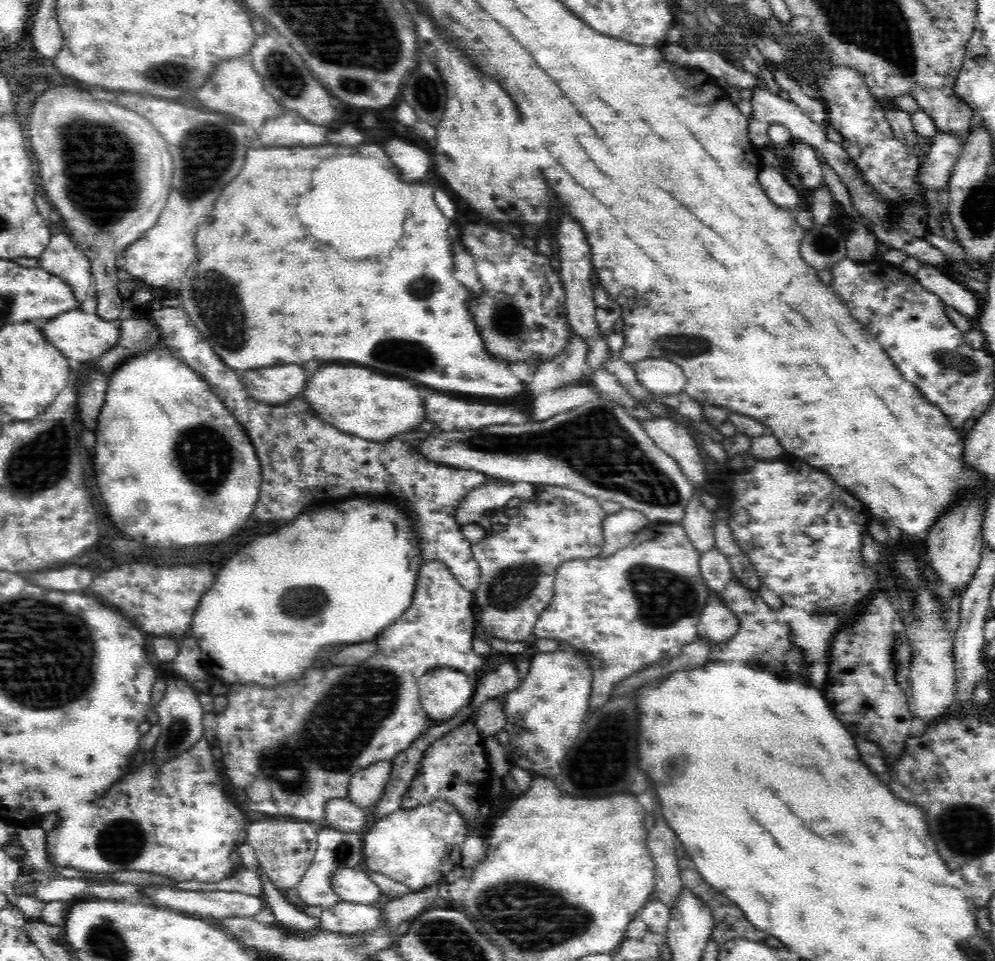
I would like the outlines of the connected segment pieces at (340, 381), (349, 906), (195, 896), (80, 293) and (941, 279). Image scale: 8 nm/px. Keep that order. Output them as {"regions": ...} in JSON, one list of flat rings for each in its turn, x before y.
{"regions":[[[328,364,318,368,302,388,302,400,314,412,314,416,345,434,362,438,384,440,392,434,408,431,406,428,422,423,423,409,416,388,400,378,382,376,362,366,338,366]],[[340,901,332,908,325,908,320,918,320,929,342,930,347,934,356,934,380,926,383,910,376,904]],[[150,888,152,896,158,904,170,906,180,913,190,916,255,917,260,916,268,908,268,902,260,897,250,896,243,892,211,890,209,892,180,892,180,889]],[[62,232,52,235,39,261,42,268,75,286,76,297,81,304,88,286,92,284,91,264,89,258,70,238,70,235]],[[922,265,913,277,945,306,952,306,966,316,970,322,978,318,978,300,965,284,946,274,942,274,933,265]]]}

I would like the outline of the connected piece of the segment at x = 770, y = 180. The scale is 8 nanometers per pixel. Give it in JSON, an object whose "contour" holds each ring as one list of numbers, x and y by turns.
{"contour":[[765,167,758,178,762,190,772,198,772,200,786,207,793,207,799,200,797,187,787,180,774,167]]}

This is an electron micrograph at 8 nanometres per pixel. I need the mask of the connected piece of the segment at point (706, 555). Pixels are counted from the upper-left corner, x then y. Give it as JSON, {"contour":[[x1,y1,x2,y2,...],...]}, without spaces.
{"contour":[[715,544,703,552,699,564,705,583,714,594,718,594,733,576,729,559]]}

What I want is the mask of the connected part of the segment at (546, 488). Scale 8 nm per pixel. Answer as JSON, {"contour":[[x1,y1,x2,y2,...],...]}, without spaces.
{"contour":[[542,483,532,486,532,496,532,499,520,502,519,510,516,510,516,518,536,520,536,522,507,522,504,530,485,536,471,548,481,572,479,586,474,590,477,618,480,619,484,630,498,640,532,639,533,626,549,599,552,598,555,576,559,567,573,561,591,561,599,556,604,546,604,522,607,521,609,514,602,508,597,498,581,494,568,487]]}

